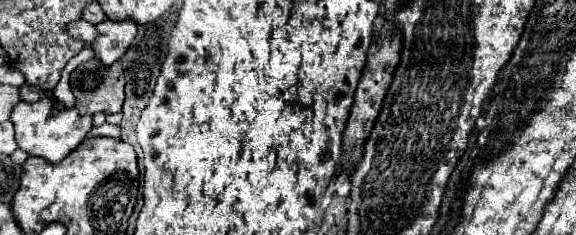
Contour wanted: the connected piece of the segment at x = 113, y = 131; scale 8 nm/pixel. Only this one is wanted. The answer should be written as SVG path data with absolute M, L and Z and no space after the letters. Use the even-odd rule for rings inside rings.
M104 122L104 124L100 124L100 126L94 126L94 128L90 130L88 136L110 136L110 138L120 138L120 134L122 134L122 132L120 132L120 126Z

